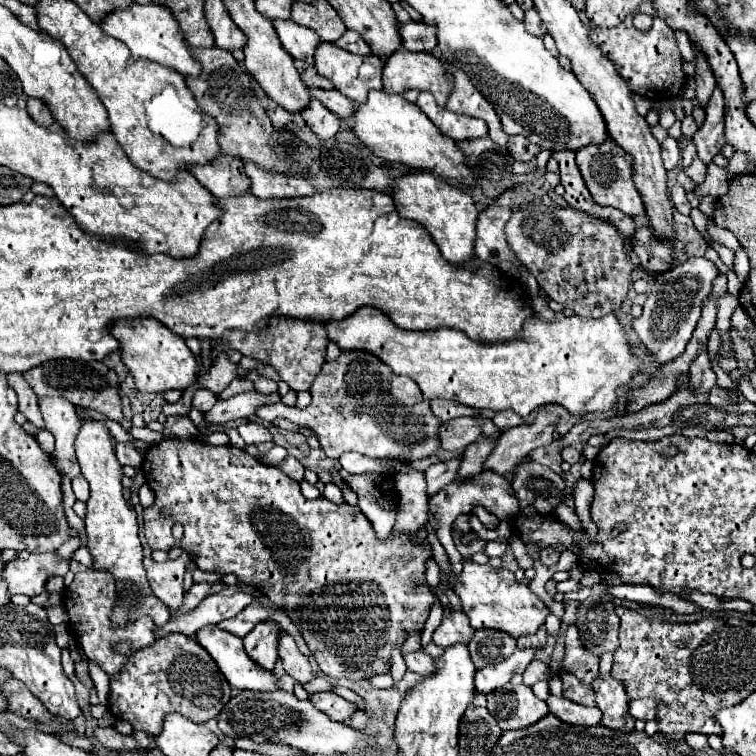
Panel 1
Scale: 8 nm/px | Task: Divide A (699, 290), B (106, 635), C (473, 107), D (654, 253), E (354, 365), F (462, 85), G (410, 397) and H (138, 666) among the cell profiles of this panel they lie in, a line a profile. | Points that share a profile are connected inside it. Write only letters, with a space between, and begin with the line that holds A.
A
B
C F
D
E G
H

